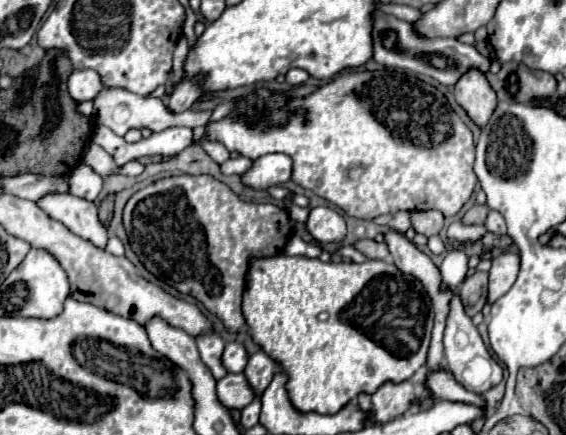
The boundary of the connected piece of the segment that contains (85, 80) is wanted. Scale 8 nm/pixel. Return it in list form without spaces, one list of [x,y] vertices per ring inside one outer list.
[[[75,70],[69,76],[69,94],[77,102],[95,100],[101,88],[105,88],[105,84],[101,82],[101,76],[97,76],[95,70]]]

